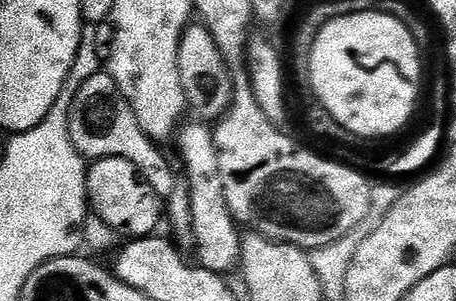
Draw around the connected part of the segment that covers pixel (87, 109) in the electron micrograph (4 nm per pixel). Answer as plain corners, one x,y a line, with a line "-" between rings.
108,71
95,73
77,91
77,97
69,108
69,137
84,156
86,161
102,160
103,158
127,158
139,170
139,174
162,198
169,197
179,180
173,177
173,168
169,160
160,152
158,145
146,136
143,126
139,126
139,118
135,118
135,110
123,98
119,86
109,76

